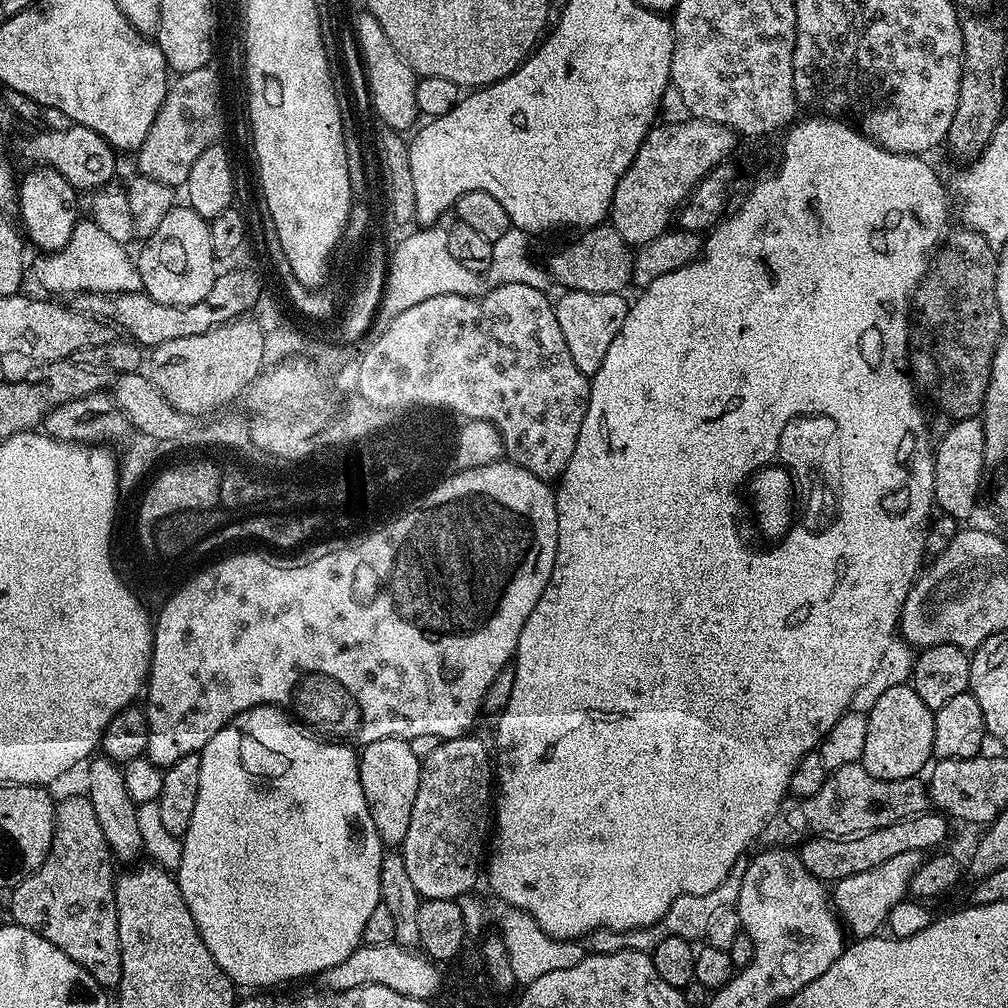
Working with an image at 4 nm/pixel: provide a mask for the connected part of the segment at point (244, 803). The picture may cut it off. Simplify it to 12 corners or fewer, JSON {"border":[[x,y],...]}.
{"border":[[259,704],[174,873],[241,989],[346,962],[386,848],[357,749]]}

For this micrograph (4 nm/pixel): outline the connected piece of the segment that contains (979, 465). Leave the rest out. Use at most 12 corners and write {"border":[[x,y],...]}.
{"border":[[984,421],[934,444],[934,504],[968,522],[986,465]]}

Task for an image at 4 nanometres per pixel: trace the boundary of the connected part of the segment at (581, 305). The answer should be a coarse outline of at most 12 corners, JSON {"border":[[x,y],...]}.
{"border":[[619,292],[554,304],[570,358],[591,378],[626,322]]}

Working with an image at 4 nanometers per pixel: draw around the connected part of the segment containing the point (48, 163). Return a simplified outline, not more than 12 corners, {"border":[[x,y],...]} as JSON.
{"border":[[74,123],[36,131],[28,162],[58,170],[78,190],[113,181],[118,153]]}

